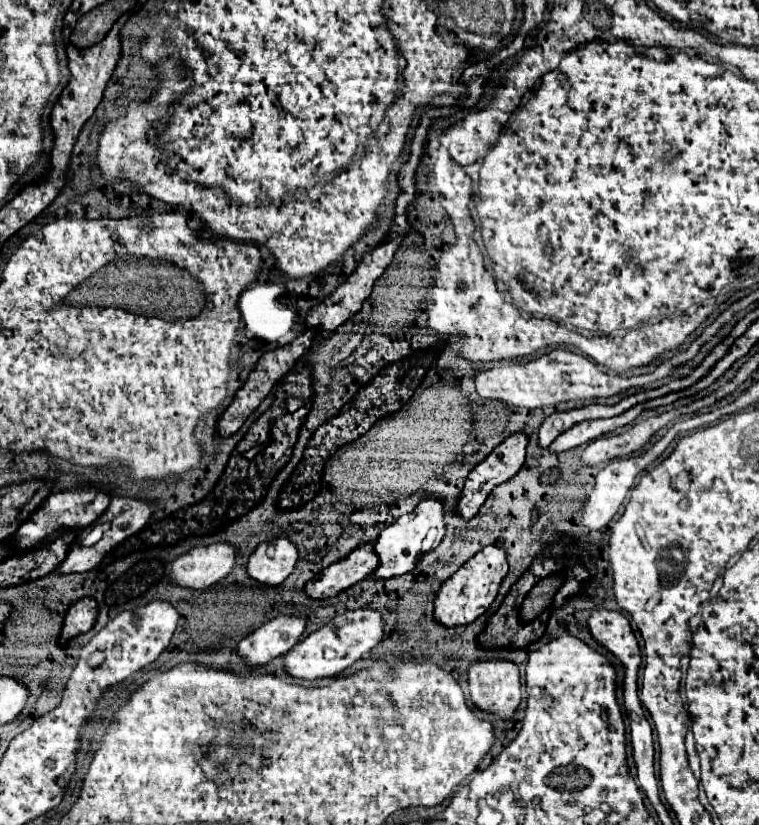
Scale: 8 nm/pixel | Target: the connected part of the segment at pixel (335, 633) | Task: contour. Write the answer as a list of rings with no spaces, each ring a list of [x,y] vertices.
[[[362,608],[362,610],[348,610],[334,620],[330,620],[320,630],[306,636],[302,642],[298,642],[284,660],[284,666],[288,674],[302,678],[302,680],[316,680],[324,676],[336,676],[348,666],[352,666],[358,658],[368,654],[376,644],[384,638],[384,618],[374,608]]]

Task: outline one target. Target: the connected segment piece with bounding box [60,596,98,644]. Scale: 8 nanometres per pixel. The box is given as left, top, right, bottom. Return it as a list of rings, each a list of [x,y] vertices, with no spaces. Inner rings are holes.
[[[86,596],[86,598],[80,598],[78,602],[74,602],[74,606],[70,606],[70,610],[64,618],[60,644],[66,644],[70,638],[88,632],[94,624],[96,616],[98,616],[98,604],[94,602],[94,598]]]

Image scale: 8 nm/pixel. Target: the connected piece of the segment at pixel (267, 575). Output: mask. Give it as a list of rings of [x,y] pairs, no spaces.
[[[276,538],[272,540],[270,550],[268,546],[270,542],[262,542],[250,554],[248,574],[260,584],[278,586],[286,576],[292,574],[298,560],[298,548],[290,538]]]

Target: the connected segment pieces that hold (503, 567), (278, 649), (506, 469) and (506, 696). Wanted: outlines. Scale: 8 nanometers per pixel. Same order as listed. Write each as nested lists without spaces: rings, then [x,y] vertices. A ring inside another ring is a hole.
[[[498,544],[482,548],[456,574],[452,574],[438,590],[434,600],[436,620],[442,622],[444,626],[462,626],[462,624],[474,622],[478,616],[482,616],[490,608],[506,574],[508,574],[508,560],[506,560],[504,548]]]
[[[292,614],[272,618],[238,644],[238,654],[244,656],[250,666],[268,664],[272,658],[286,654],[296,644],[306,630],[306,622],[306,618]]]
[[[516,432],[512,436],[508,436],[502,444],[498,444],[488,456],[486,460],[482,460],[466,478],[466,484],[464,484],[464,490],[462,490],[462,498],[458,502],[458,514],[462,514],[464,518],[472,518],[478,508],[482,506],[482,502],[488,498],[488,494],[492,492],[494,486],[510,480],[522,466],[524,466],[524,460],[526,460],[526,446],[530,442],[530,436],[524,434],[524,432]]]
[[[476,660],[468,668],[472,702],[500,718],[510,718],[520,704],[520,672],[512,660]]]

